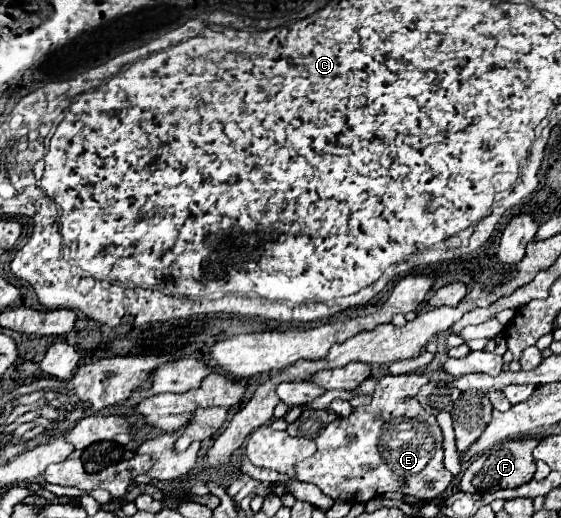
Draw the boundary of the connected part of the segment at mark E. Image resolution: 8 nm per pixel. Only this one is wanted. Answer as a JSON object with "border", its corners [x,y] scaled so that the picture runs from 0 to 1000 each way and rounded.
{"border":[[[717,722],[717,726],[684,726],[677,730],[663,776],[656,784],[635,788],[617,807],[599,807],[585,819],[570,842],[563,842],[563,876],[556,884],[524,896],[528,927],[553,931],[567,938],[592,965],[613,969],[656,969],[692,950],[731,954],[745,965],[774,965],[781,961],[806,931],[806,915],[791,903],[791,873],[788,873],[788,834],[774,803],[766,803],[738,768],[752,741],[763,741],[766,730],[756,722]]]}

